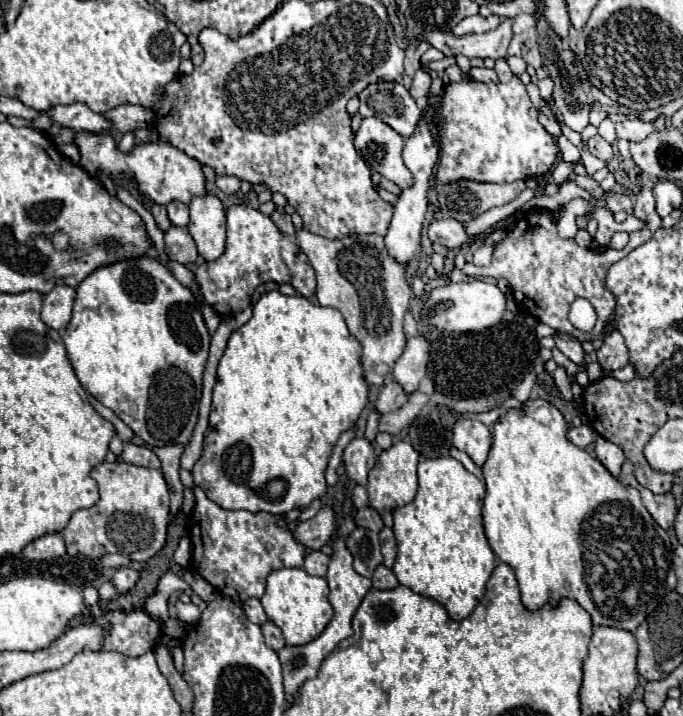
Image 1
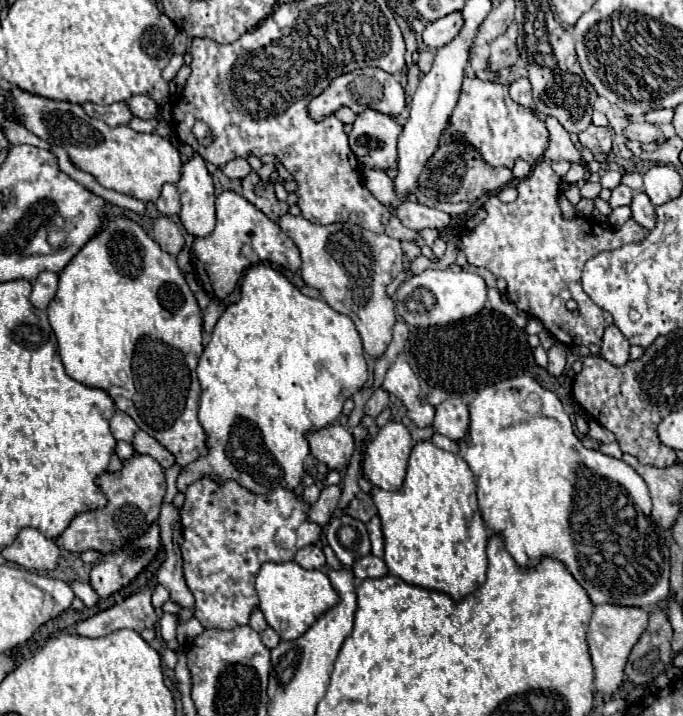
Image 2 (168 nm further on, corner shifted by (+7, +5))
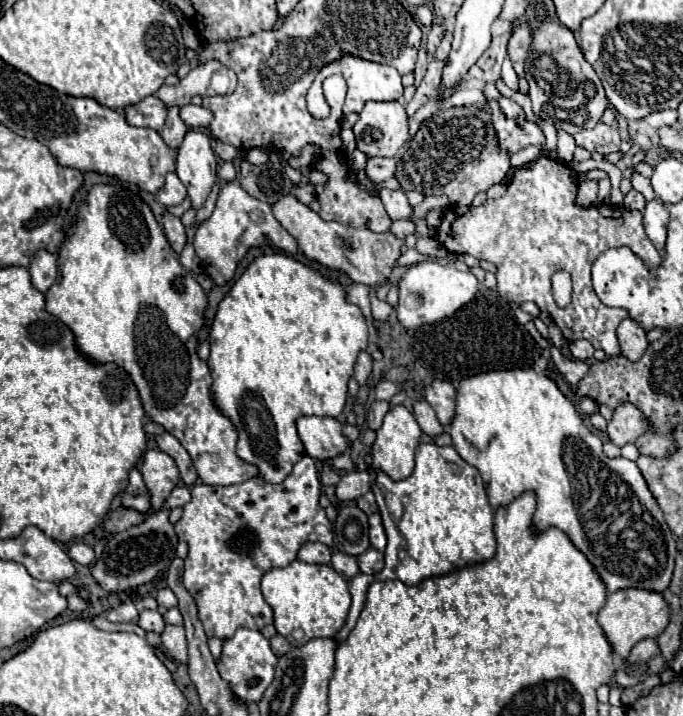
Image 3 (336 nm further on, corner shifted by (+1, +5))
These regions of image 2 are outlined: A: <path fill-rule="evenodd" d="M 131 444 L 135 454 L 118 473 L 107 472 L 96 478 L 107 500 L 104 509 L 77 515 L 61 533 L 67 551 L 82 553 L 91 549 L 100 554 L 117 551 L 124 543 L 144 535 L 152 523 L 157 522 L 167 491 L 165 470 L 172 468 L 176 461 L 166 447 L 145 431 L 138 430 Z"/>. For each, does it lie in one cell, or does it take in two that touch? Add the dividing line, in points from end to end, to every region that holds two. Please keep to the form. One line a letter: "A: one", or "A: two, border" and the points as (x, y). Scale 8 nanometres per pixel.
A: two, border (135, 453), (149, 454), (165, 469)

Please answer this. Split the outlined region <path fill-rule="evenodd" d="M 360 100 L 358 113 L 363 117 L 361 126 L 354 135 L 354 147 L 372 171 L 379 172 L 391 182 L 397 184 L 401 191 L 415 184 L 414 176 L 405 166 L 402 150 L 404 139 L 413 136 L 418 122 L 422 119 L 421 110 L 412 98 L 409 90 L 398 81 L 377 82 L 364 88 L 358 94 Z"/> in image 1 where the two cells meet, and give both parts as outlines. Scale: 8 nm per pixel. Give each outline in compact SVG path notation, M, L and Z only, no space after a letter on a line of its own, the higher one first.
M398 81L371 84L358 94L358 98L358 113L363 118L379 118L404 139L413 136L423 117L416 100Z
M376 117L363 118L354 135L354 147L372 171L379 172L401 191L415 184L414 176L405 166L402 150L404 138L391 126Z

